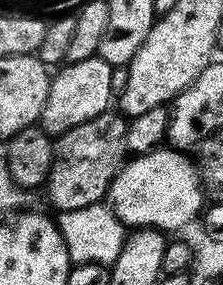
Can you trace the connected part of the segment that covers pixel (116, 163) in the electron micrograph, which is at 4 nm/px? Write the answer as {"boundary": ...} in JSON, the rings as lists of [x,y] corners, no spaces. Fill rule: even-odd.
{"boundary":[[[106,111],[95,115],[95,119],[87,119],[87,123],[79,123],[79,127],[71,127],[71,131],[56,138],[47,190],[49,201],[57,211],[79,211],[108,198],[111,183],[130,156],[128,127],[129,121],[120,112]]]}

